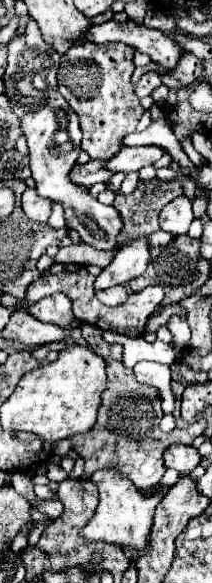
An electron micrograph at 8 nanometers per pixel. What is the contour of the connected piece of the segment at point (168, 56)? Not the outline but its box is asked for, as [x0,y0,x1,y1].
[87,21,185,69]

